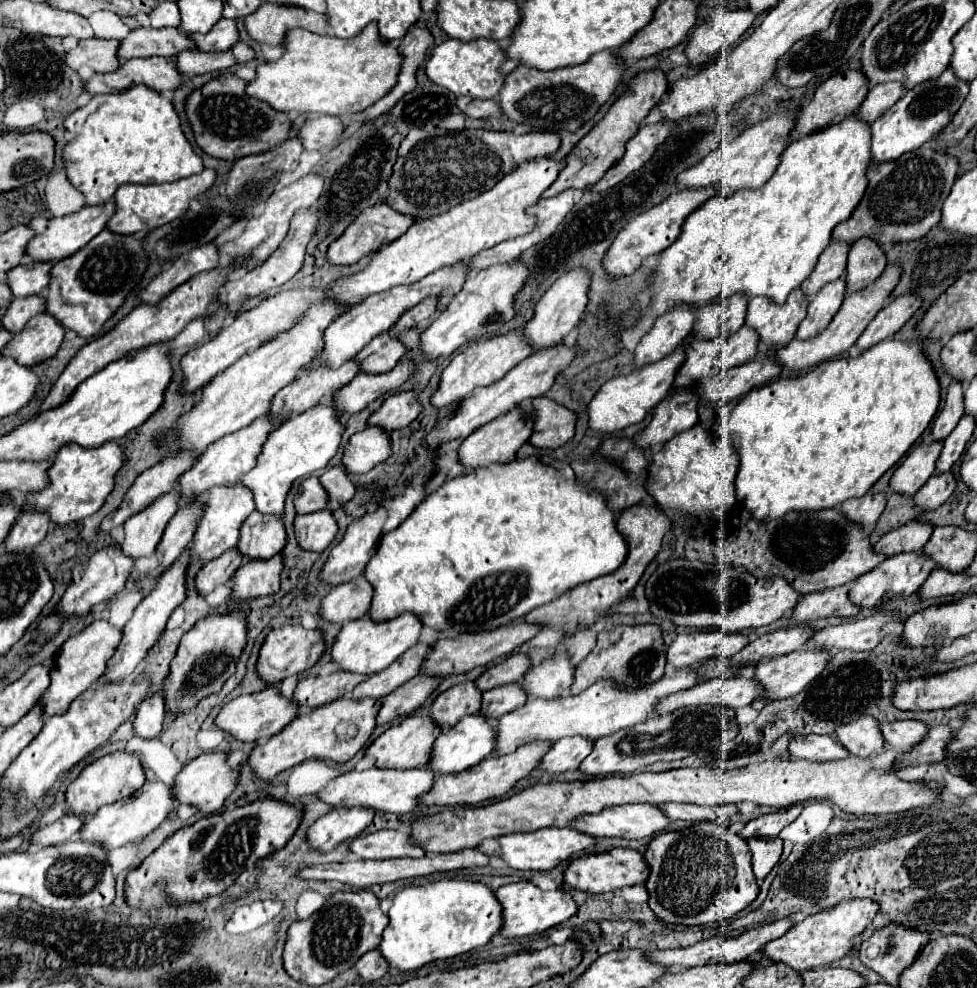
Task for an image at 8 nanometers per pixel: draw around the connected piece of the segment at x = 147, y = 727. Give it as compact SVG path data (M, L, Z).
M162 691L150 695L136 711L134 719L134 731L138 737L152 739L162 731L162 721L166 715L166 701Z

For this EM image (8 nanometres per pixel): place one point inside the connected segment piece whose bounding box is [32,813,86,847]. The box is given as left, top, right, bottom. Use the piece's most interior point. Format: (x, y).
(62, 830)

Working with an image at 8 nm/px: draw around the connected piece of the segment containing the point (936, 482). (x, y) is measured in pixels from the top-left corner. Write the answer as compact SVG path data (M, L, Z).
M952 471L948 473L936 473L932 475L926 485L914 495L914 501L920 509L930 511L940 507L956 489L956 477Z

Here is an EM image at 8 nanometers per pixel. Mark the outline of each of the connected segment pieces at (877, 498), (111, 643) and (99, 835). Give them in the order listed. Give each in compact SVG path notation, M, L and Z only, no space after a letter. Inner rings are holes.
M866 493L864 497L844 501L840 509L848 519L852 519L868 529L868 527L874 527L874 523L878 521L878 517L884 511L884 505L886 505L886 495Z
M94 621L90 623L82 633L70 637L58 657L56 657L56 667L52 669L52 683L46 689L46 693L42 695L42 703L44 703L44 713L48 717L56 715L56 713L64 713L68 709L68 705L80 695L84 693L88 687L92 687L106 671L106 663L108 659L116 653L116 647L122 641L122 629L112 627L108 621Z
M160 781L146 783L146 789L136 791L132 797L128 797L124 801L104 805L94 815L90 815L86 825L80 831L80 837L86 841L102 841L106 845L106 849L112 851L134 839L150 835L168 817L172 805L174 805L174 797L172 797L170 785L160 783Z

